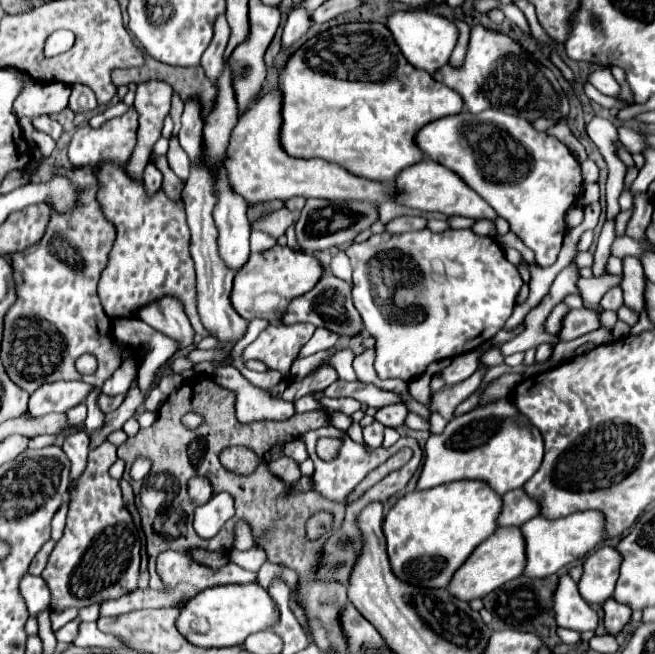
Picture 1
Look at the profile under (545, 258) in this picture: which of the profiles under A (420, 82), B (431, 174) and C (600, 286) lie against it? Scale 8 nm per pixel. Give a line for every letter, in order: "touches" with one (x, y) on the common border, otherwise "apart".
A: touches (428, 123)
B: touches (465, 182)
C: apart

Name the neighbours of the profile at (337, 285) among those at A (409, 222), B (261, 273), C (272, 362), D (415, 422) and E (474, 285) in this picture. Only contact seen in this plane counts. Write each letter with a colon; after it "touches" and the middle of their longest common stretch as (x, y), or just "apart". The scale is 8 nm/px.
A: apart
B: touches (299, 295)
C: touches (297, 323)
D: apart
E: touches (355, 307)

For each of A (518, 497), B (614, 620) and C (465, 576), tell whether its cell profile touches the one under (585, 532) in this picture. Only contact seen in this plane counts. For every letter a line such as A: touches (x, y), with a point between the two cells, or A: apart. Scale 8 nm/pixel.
A: touches (529, 519)
B: apart
C: touches (524, 549)

